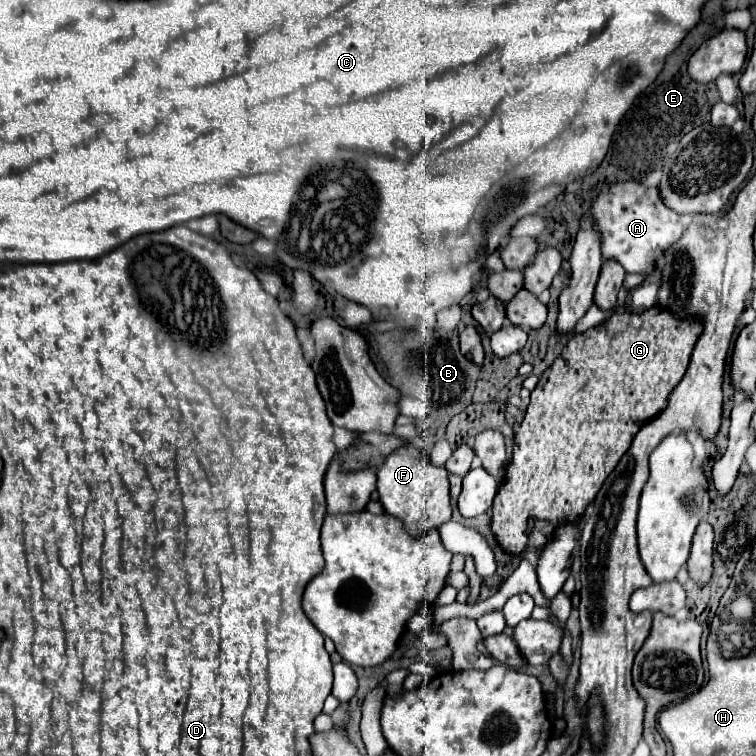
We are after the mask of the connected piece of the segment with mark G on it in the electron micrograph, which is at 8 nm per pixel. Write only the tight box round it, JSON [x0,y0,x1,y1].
[491,306,699,600]

